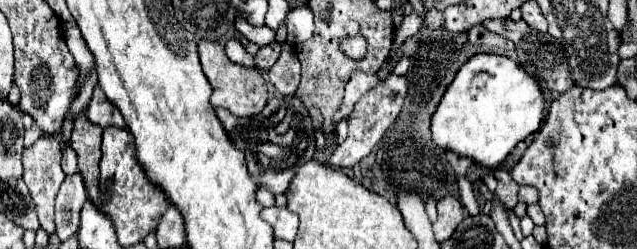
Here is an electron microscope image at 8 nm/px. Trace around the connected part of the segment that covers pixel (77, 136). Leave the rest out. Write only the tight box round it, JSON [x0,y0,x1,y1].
[71,110,101,206]

